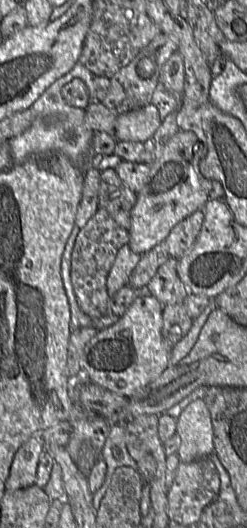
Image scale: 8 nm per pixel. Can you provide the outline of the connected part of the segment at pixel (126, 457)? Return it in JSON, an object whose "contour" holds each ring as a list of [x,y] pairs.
{"contour":[[[111,424],[110,426],[110,431],[102,450],[102,459],[107,465],[107,474],[102,487],[96,491],[93,497],[93,506],[96,509],[99,507],[109,486],[111,476],[117,468],[127,466],[139,471],[138,463],[126,449],[126,430],[124,426],[125,424]]]}

